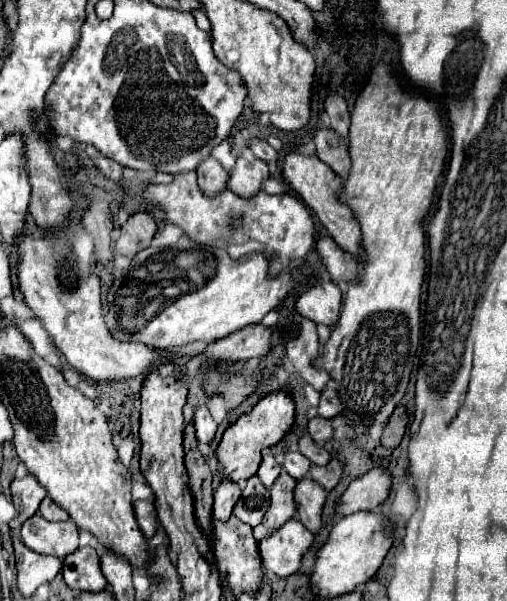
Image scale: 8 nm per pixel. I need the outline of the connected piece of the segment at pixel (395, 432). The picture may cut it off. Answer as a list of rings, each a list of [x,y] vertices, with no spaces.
[[[398,406],[394,410],[394,414],[390,416],[386,428],[384,428],[384,434],[382,434],[382,446],[386,448],[396,448],[406,432],[406,426],[408,426],[408,410],[406,406]]]

